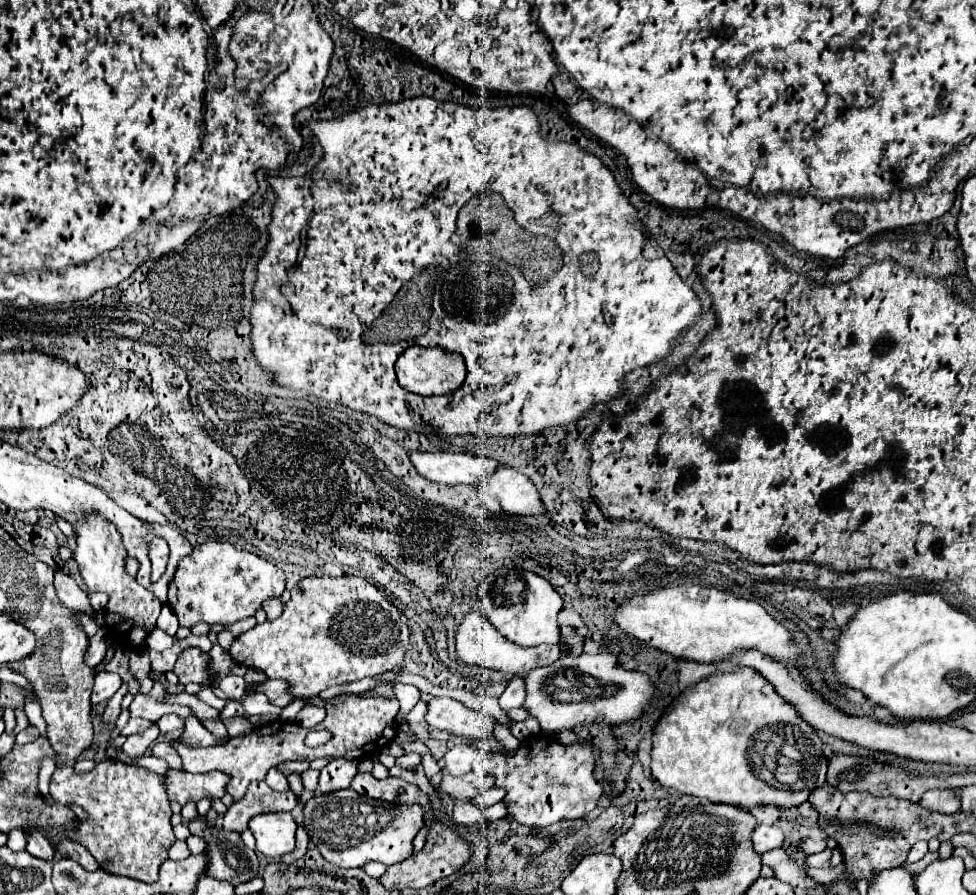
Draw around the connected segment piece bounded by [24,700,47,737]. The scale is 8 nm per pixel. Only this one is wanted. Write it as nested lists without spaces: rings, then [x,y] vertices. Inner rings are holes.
[[[27,700],[24,712],[30,723],[39,729],[41,736],[46,737],[47,725],[42,717],[42,710],[38,702]]]

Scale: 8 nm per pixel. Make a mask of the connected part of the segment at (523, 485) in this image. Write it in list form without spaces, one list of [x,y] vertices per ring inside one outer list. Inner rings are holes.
[[[497,468],[479,488],[483,488],[481,502],[491,512],[497,512],[497,506],[507,514],[527,518],[541,518],[547,512],[535,484],[511,468]]]

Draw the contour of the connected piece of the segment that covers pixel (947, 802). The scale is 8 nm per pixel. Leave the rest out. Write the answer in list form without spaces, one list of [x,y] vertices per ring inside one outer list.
[[[952,788],[943,790],[929,790],[918,802],[919,806],[931,811],[938,811],[944,814],[958,812],[960,808],[959,798]]]

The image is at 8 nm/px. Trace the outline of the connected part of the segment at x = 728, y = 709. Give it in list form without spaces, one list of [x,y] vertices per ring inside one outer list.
[[[737,668],[735,672],[715,672],[677,696],[675,708],[661,716],[653,730],[651,772],[661,786],[673,788],[679,794],[733,804],[747,812],[757,806],[789,810],[801,806],[815,788],[825,784],[827,758],[823,756],[823,742],[817,732],[799,718],[797,710],[773,686],[753,668]]]

